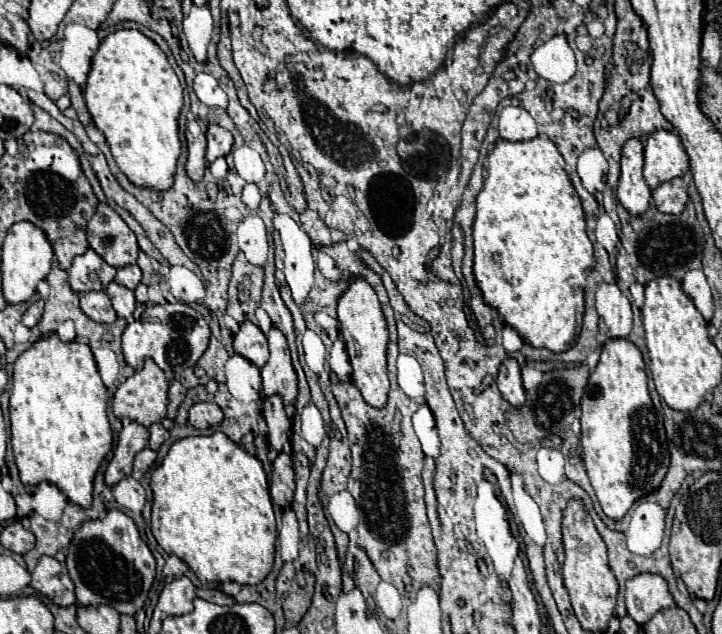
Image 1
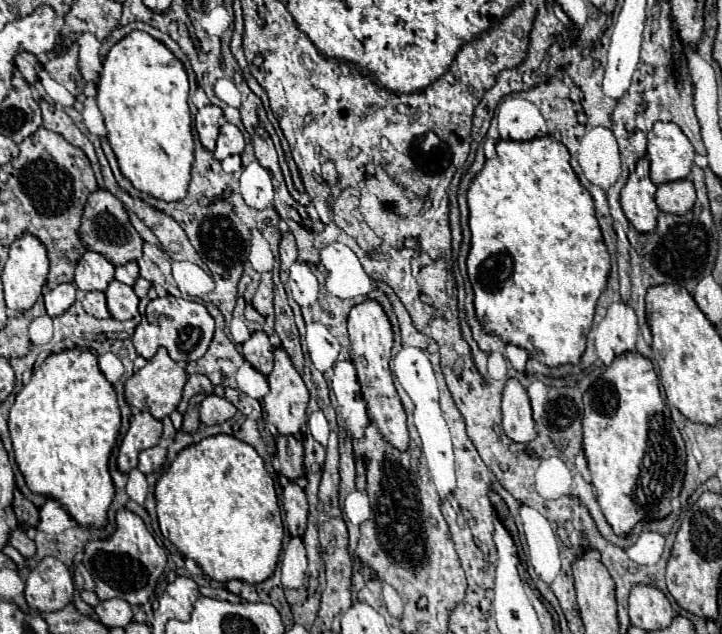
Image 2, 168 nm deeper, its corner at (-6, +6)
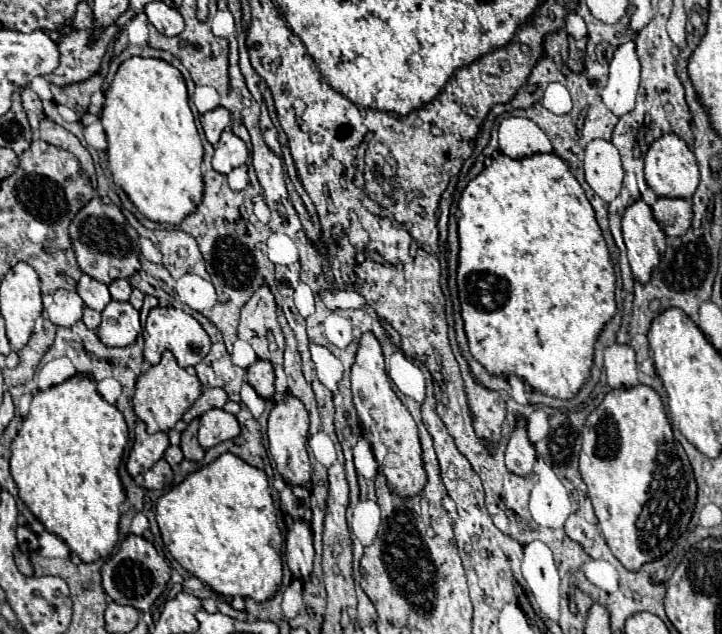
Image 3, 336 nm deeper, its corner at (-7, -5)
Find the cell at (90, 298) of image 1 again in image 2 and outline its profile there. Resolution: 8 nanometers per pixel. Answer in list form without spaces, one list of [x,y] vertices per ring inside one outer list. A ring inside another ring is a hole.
[[[85,292],[81,298],[81,304],[87,314],[95,318],[109,318],[111,312],[107,308],[107,296],[105,292]]]

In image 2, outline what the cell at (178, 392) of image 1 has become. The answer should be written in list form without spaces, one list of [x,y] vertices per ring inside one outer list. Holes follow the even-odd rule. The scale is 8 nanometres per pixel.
[[[191,374],[191,376],[187,378],[185,388],[183,388],[183,400],[179,402],[179,408],[177,408],[177,410],[183,414],[183,412],[185,412],[185,408],[187,408],[189,398],[191,398],[191,396],[195,396],[195,394],[199,394],[199,392],[211,394],[211,392],[213,392],[213,386],[211,386],[211,382],[209,382],[203,374]]]

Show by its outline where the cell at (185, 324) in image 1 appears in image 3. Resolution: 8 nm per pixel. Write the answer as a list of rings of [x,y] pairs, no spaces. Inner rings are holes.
[[[168,305],[168,307],[154,307],[148,313],[146,331],[144,331],[144,343],[146,343],[144,345],[144,357],[152,365],[156,365],[160,361],[160,355],[164,351],[172,351],[174,357],[178,359],[178,365],[184,367],[184,369],[190,367],[190,365],[200,363],[208,355],[210,345],[212,345],[210,337],[202,329],[202,325],[192,315],[186,315],[184,311],[174,309],[172,305]]]

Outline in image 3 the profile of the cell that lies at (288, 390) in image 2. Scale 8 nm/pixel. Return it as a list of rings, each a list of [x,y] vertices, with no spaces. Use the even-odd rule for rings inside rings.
[[[288,395],[288,399],[284,403],[274,405],[274,409],[270,413],[270,419],[268,419],[270,453],[274,457],[274,463],[276,463],[276,469],[278,469],[280,477],[288,485],[304,487],[312,479],[312,467],[310,467],[308,451],[306,451],[306,435],[308,435],[308,413],[306,413],[300,399]]]

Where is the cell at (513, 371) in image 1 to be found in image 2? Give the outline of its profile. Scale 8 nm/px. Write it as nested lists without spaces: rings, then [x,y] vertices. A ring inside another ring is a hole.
[[[507,378],[503,388],[503,430],[515,442],[529,442],[535,438],[535,422],[531,414],[531,400],[525,386],[517,378]]]

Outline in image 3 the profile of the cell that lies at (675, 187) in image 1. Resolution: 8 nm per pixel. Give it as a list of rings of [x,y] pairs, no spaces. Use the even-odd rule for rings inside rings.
[[[660,197],[652,205],[652,215],[666,235],[680,237],[692,225],[692,199]]]

